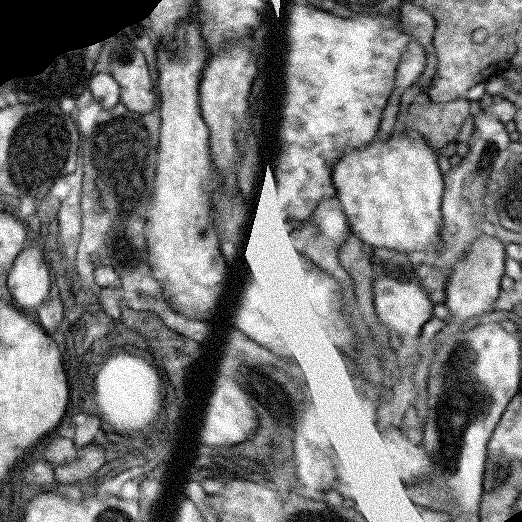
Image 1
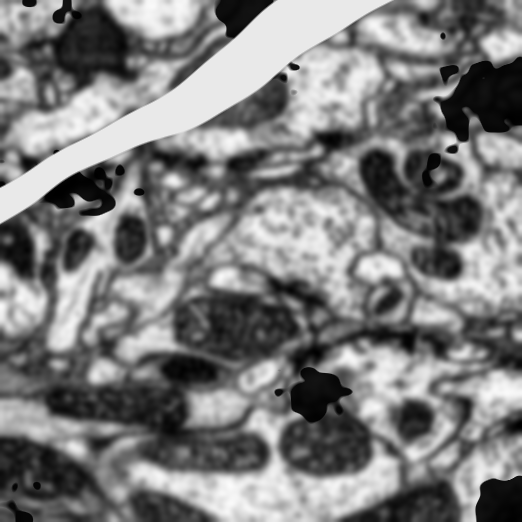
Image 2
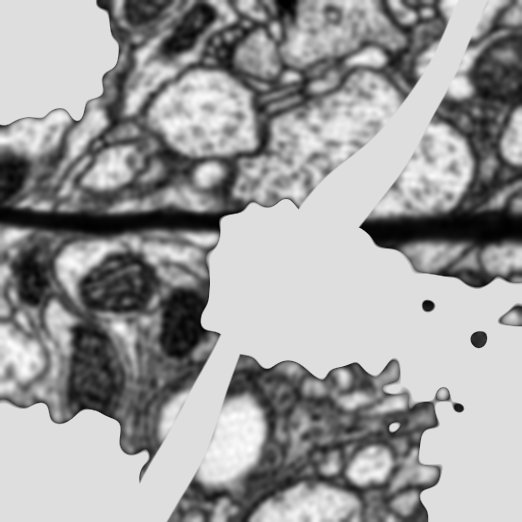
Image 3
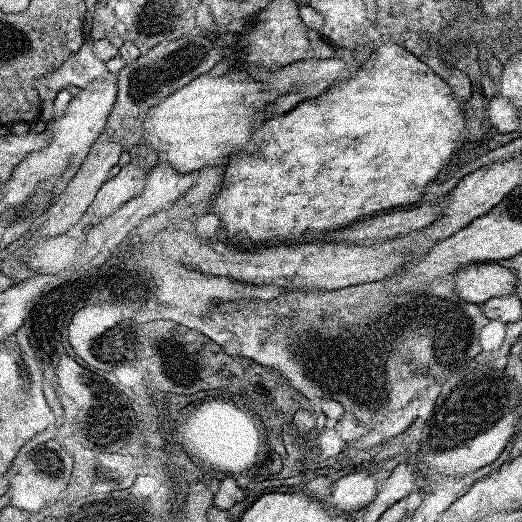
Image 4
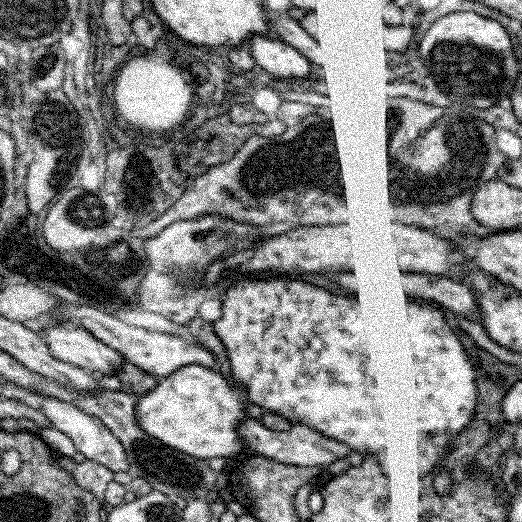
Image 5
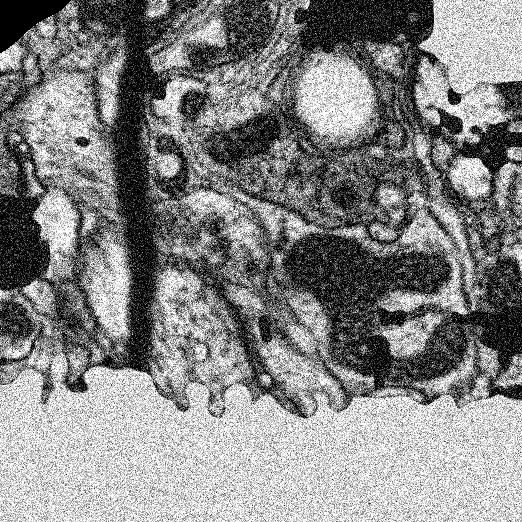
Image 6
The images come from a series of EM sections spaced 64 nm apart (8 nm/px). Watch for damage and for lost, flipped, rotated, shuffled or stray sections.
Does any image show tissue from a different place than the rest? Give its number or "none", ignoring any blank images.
2

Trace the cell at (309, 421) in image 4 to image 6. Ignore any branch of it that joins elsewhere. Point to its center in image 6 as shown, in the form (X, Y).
(393, 197)

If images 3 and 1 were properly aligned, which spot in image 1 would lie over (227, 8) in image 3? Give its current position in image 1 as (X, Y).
(494, 128)

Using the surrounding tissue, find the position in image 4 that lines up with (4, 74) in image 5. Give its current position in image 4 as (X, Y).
(61, 475)

